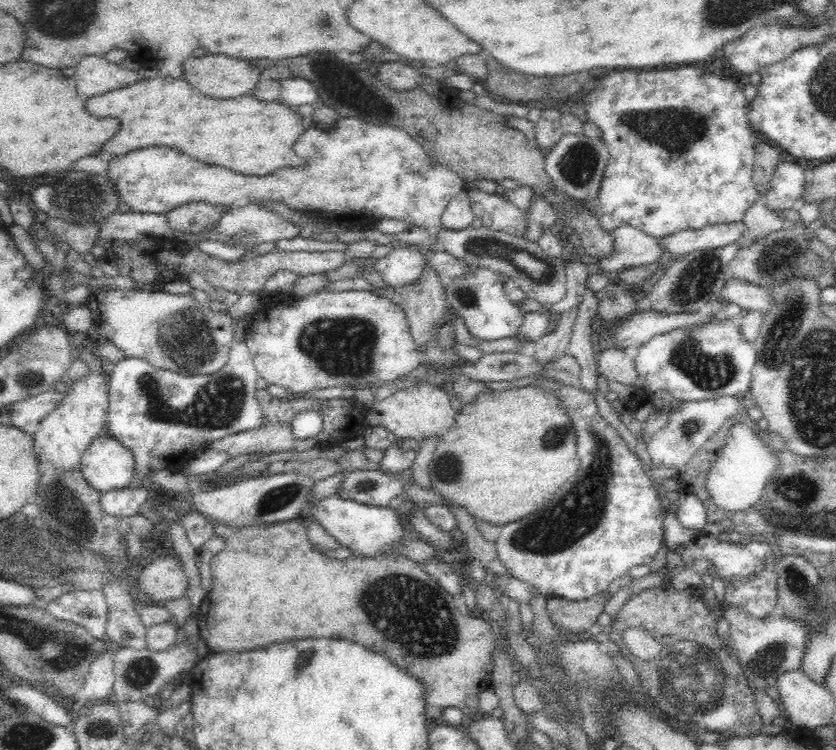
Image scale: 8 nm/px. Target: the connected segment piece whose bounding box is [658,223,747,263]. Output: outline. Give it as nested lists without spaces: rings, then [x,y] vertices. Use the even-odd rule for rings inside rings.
[[[744,223],[715,224],[698,230],[678,231],[658,238],[664,263],[694,251],[711,251],[746,236]]]

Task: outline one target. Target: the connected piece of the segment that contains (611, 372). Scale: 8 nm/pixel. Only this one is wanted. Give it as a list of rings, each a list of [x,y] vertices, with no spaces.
[[[618,347],[598,349],[597,371],[608,381],[614,380],[626,386],[632,387],[637,381],[634,359]]]

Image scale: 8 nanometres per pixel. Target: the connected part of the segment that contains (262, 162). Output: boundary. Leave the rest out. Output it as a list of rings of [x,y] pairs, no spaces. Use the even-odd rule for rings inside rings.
[[[160,75],[85,100],[86,110],[92,116],[110,116],[120,121],[118,132],[102,146],[100,157],[107,160],[143,148],[170,147],[194,160],[224,166],[246,176],[266,176],[284,166],[300,166],[305,162],[294,153],[292,144],[310,122],[278,100],[264,102],[252,94],[214,100],[196,94],[184,78],[160,78]]]

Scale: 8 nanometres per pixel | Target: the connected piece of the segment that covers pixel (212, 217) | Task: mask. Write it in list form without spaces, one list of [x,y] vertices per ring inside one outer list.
[[[188,203],[164,215],[174,230],[202,232],[204,228],[212,228],[227,209],[208,203]]]

